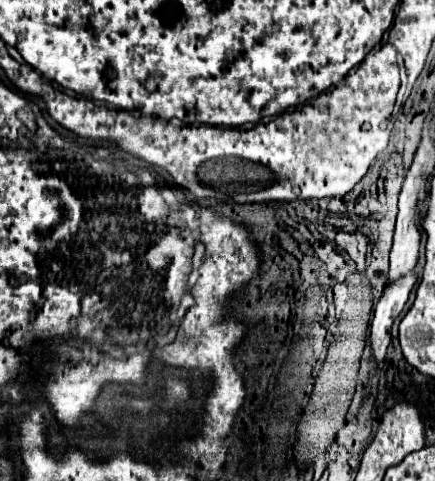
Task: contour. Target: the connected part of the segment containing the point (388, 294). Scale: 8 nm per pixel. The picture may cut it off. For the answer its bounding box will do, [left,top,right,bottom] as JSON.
[372,271,416,363]

